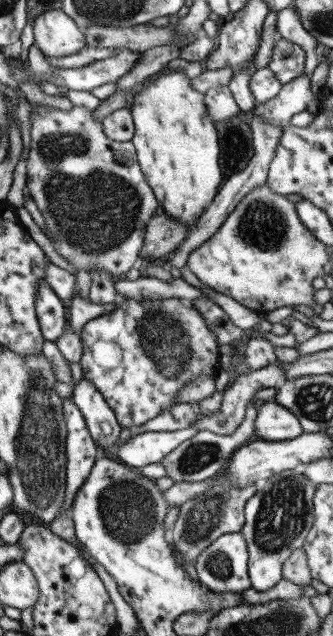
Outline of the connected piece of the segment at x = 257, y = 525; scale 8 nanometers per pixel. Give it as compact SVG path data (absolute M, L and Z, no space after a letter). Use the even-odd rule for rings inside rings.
M284 470L269 479L263 479L257 483L255 493L245 502L244 505L244 525L239 534L243 536L247 547L247 573L251 588L255 591L264 592L271 589L279 579L282 578L281 570L285 559L295 549L301 548L303 541L312 525L313 514L312 497L314 494L314 484L307 481L299 470Z

